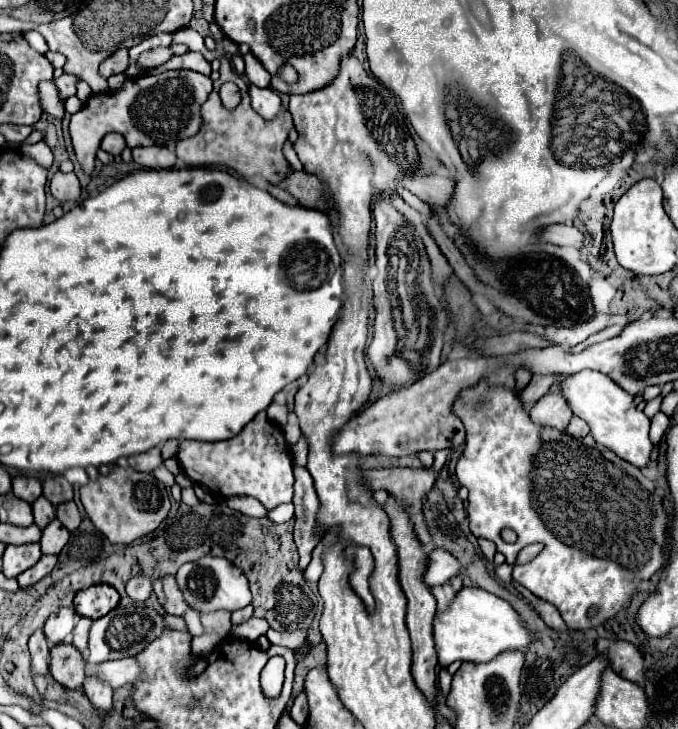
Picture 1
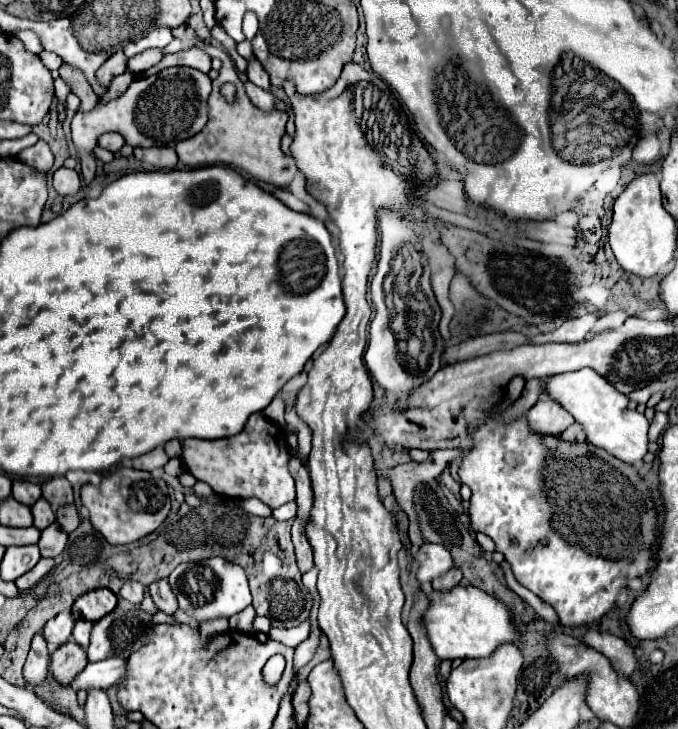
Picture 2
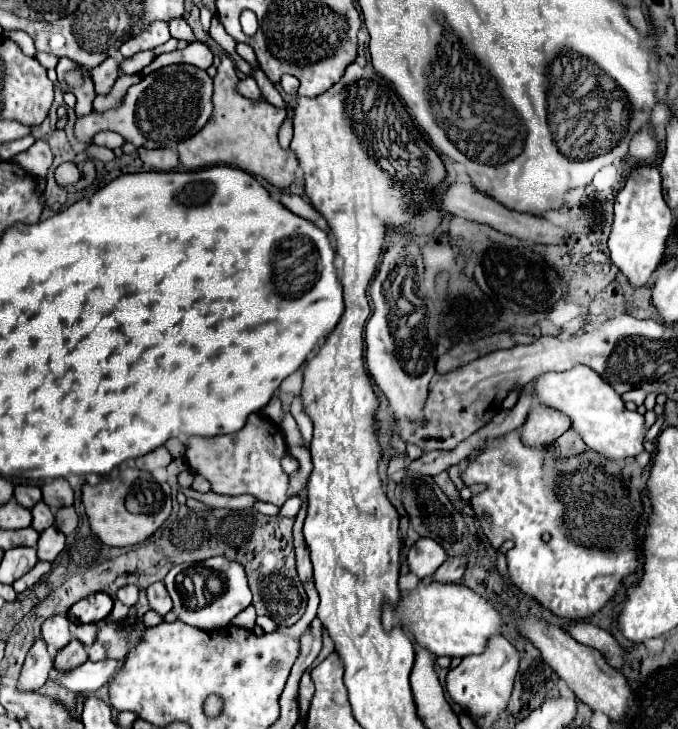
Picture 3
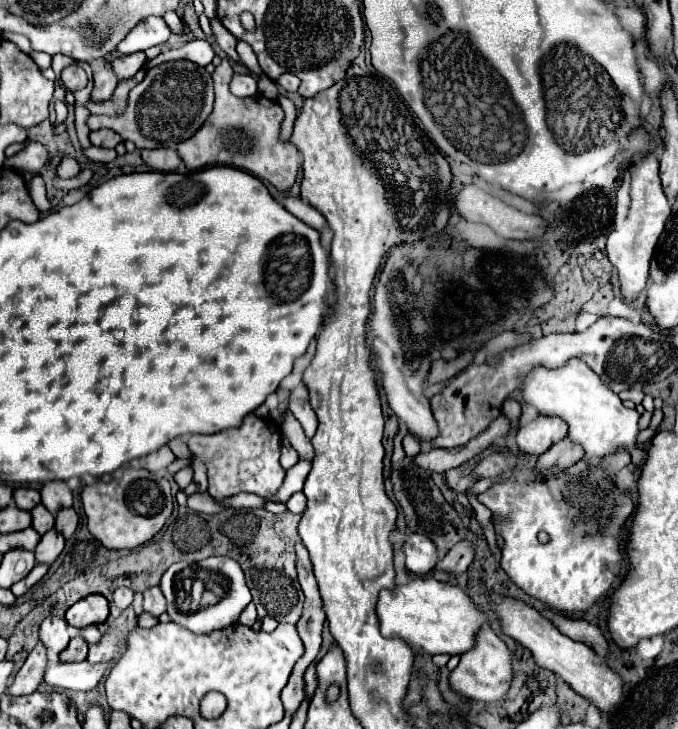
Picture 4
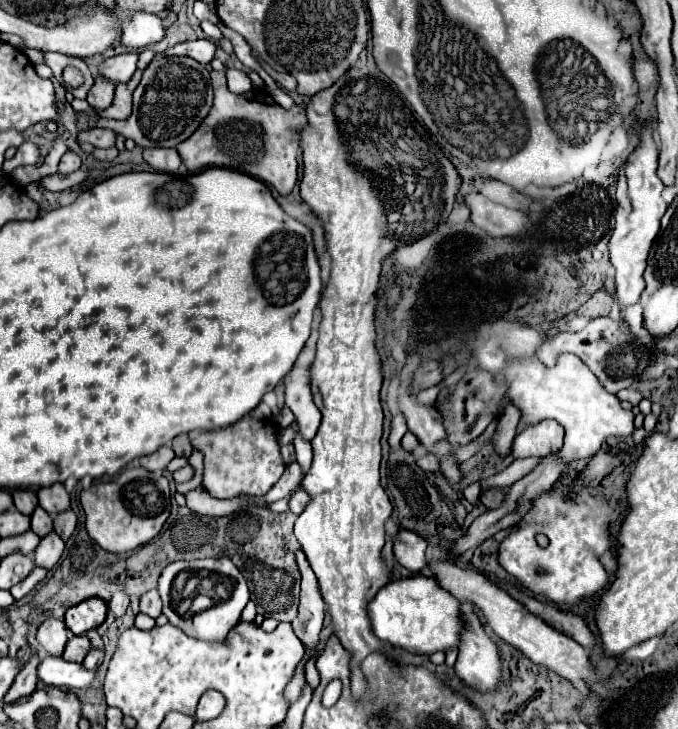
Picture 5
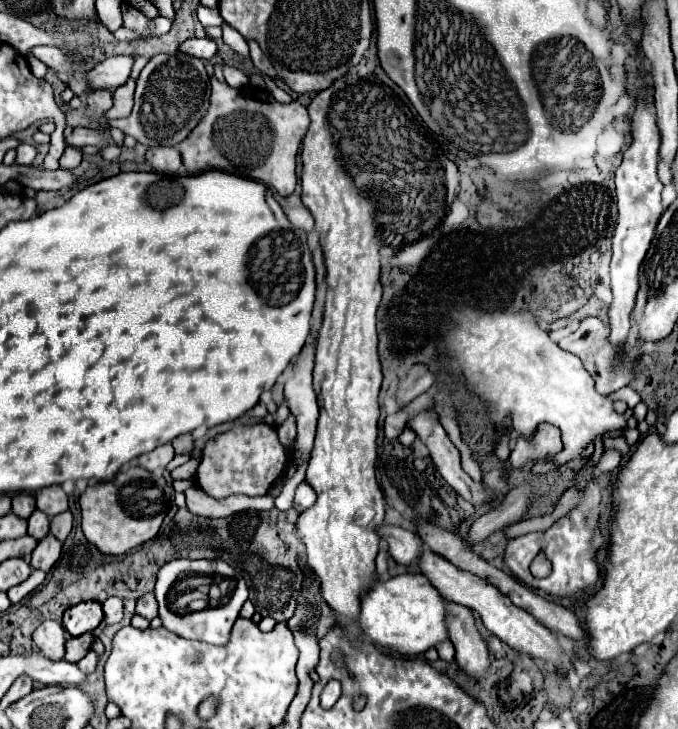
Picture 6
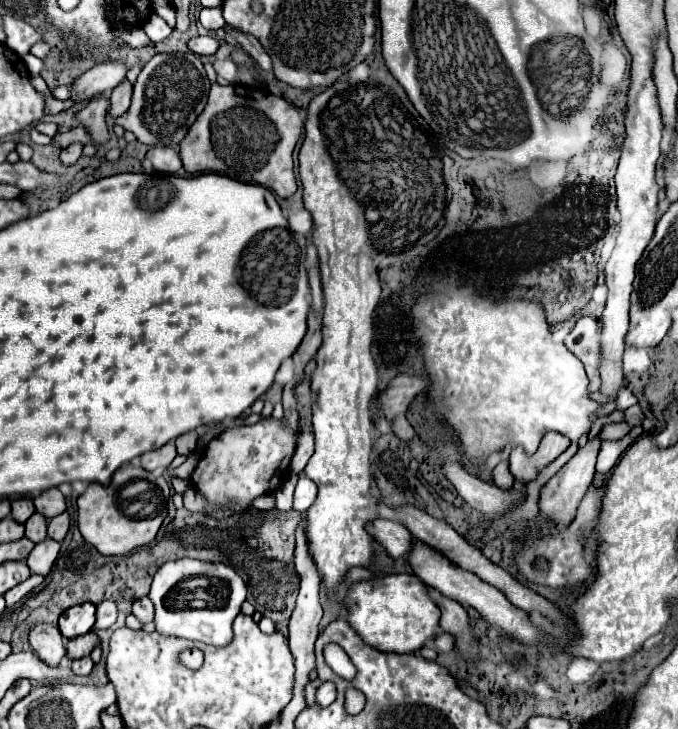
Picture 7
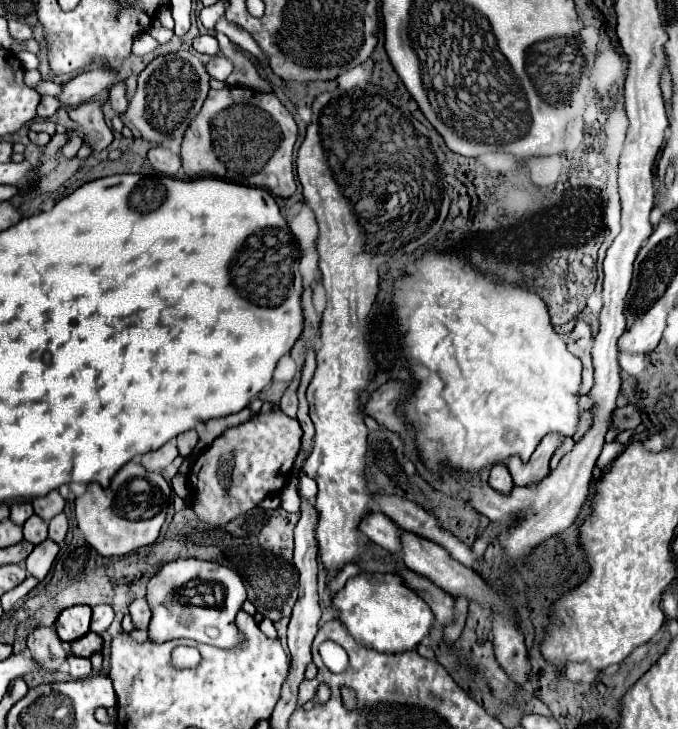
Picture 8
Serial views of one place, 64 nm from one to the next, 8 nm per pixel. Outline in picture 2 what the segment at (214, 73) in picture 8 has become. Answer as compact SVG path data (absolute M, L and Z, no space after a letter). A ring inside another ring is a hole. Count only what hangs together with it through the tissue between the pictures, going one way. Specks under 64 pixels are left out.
M250 80L244 82L244 88L246 88L246 94L248 94L248 98L250 98L250 102L254 106L258 106L260 110L274 110L274 96L272 96L272 92L266 92L266 90L258 88Z

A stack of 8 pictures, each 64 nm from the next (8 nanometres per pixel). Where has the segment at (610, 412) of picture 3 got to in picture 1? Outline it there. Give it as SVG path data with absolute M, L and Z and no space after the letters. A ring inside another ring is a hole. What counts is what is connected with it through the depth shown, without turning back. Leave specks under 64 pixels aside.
M582 370L558 382L558 390L560 394L564 394L572 412L584 418L584 422L590 426L590 434L598 444L606 446L622 460L628 460L638 468L644 468L650 462L652 442L648 438L648 430L650 430L648 416L644 412L638 412L632 406L634 398L626 394L620 386L616 386L606 374L594 370Z

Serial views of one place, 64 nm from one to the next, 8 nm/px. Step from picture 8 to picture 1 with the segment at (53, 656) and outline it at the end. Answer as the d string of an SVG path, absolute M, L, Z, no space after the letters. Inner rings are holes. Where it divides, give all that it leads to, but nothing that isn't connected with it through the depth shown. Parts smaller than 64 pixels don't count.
M62 608L58 610L56 614L52 614L48 620L46 620L46 626L44 626L44 634L46 638L52 642L52 644L60 644L60 642L66 642L74 630L78 622L78 614L72 610L72 608Z

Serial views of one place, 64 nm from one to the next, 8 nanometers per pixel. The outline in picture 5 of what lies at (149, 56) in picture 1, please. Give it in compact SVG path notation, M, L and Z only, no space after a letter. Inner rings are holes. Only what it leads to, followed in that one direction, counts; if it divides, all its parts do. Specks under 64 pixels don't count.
M128 52L128 54L120 54L114 58L108 58L100 64L98 68L98 76L114 82L114 84L122 84L128 82L132 78L132 74L136 72L136 62L138 62L138 54L136 52Z

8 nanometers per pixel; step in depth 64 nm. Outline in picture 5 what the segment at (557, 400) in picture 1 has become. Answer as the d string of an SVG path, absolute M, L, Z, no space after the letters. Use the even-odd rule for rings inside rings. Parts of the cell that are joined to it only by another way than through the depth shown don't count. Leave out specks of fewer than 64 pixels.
M542 420L534 426L524 428L512 444L514 458L528 458L528 456L548 456L562 448L564 430L554 420Z

